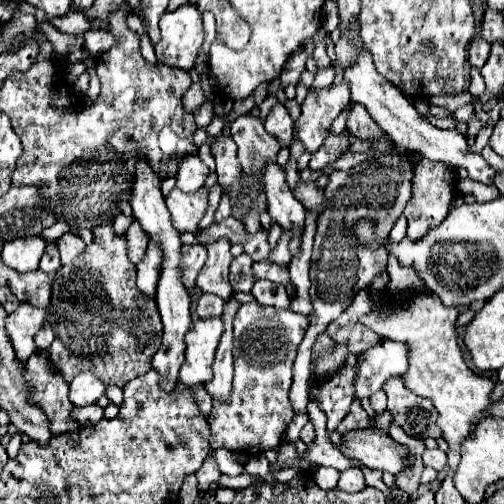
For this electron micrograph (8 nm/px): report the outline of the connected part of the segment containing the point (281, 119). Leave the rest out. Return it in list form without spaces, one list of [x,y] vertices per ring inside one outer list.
[[[275,104],[265,120],[265,128],[269,134],[273,134],[281,146],[289,146],[291,144],[291,136],[293,136],[293,118],[289,116],[287,108],[283,104]]]

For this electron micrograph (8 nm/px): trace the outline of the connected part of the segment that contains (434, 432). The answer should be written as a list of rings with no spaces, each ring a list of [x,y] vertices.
[[[391,378],[391,380],[385,384],[383,390],[385,390],[387,398],[389,398],[387,408],[391,410],[395,422],[397,422],[409,436],[421,438],[421,440],[427,438],[427,436],[431,436],[431,438],[439,438],[439,436],[441,436],[441,432],[439,432],[439,428],[437,428],[437,412],[435,412],[431,400],[413,394],[413,392],[403,384],[403,378]]]

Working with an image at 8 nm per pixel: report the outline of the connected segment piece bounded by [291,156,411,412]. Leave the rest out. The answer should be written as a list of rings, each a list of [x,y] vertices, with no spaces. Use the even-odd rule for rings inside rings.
[[[381,156],[379,160],[367,160],[353,166],[351,170],[335,170],[329,174],[329,182],[323,188],[327,208],[317,220],[317,234],[311,258],[311,302],[313,320],[299,344],[295,366],[293,366],[293,386],[291,402],[297,412],[307,412],[307,372],[311,362],[311,344],[315,336],[327,328],[355,298],[355,294],[367,288],[375,276],[387,272],[387,250],[381,244],[395,220],[403,214],[403,208],[411,196],[411,160],[407,156]],[[367,218],[375,224],[377,248],[363,246],[355,236],[355,222]]]

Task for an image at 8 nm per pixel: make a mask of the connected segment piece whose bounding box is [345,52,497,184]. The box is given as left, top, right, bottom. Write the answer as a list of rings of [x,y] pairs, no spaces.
[[[361,52],[361,58],[351,68],[347,68],[345,78],[349,80],[351,86],[351,100],[363,104],[371,114],[371,118],[383,128],[387,136],[393,138],[395,144],[399,144],[399,148],[407,148],[407,152],[419,152],[421,156],[427,156],[429,160],[435,162],[443,162],[447,166],[461,166],[469,172],[471,180],[493,184],[497,170],[491,168],[481,154],[469,150],[467,138],[457,130],[439,130],[433,124],[429,124],[425,118],[421,118],[419,112],[415,110],[415,104],[409,100],[409,96],[403,96],[399,88],[391,86],[387,80],[383,80],[383,76],[379,76],[367,52]]]

